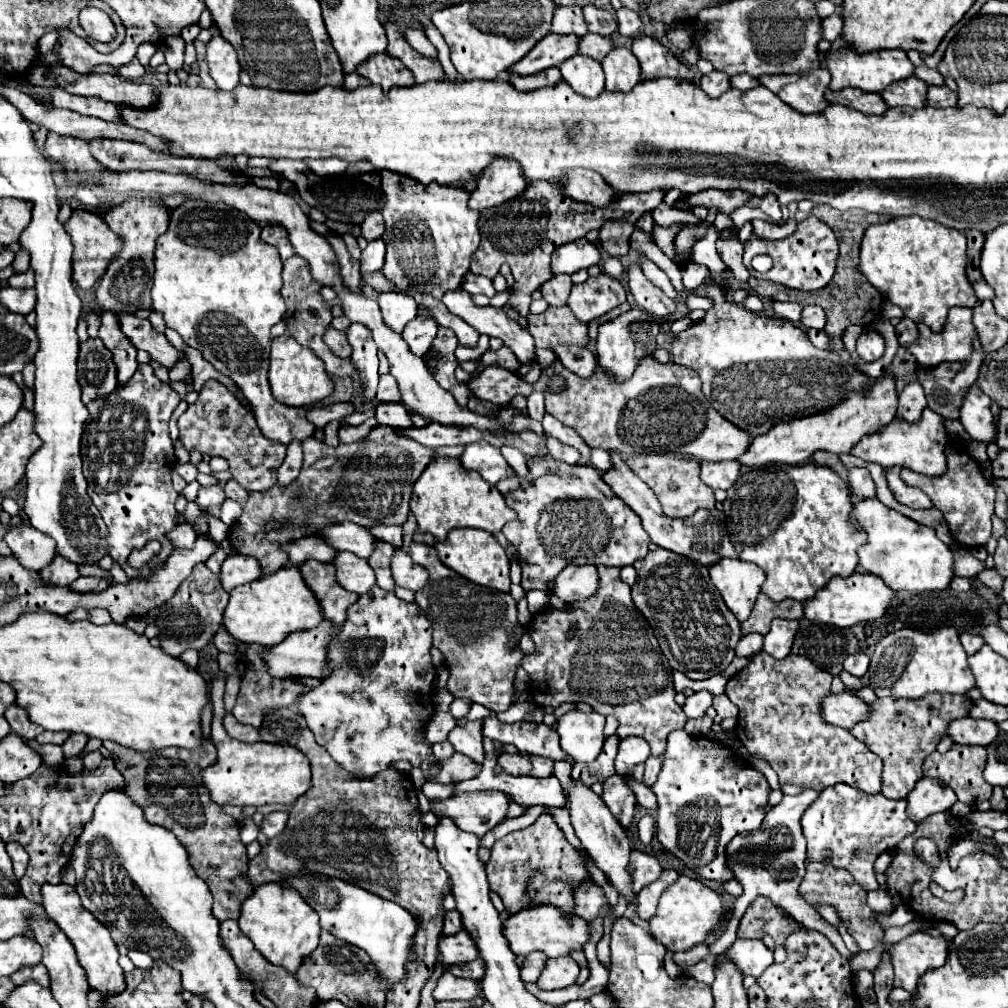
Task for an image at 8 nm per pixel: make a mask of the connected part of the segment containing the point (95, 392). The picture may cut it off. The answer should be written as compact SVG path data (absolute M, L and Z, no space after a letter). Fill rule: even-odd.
M87 339L79 351L79 383L83 391L83 403L109 395L117 389L117 367L111 359L111 351L101 339Z

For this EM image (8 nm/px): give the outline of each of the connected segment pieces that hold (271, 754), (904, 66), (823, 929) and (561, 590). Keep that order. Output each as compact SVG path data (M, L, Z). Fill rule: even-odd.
M223 679L211 681L211 703L215 709L213 725L211 725L211 741L214 743L219 757L217 763L203 769L203 781L209 789L209 795L219 805L265 805L265 803L285 803L293 805L303 793L311 789L311 767L307 755L291 745L275 745L275 743L243 743L231 739L223 727L223 691L226 682Z
M841 47L827 53L827 69L831 73L829 89L841 91L845 87L857 87L869 93L881 93L887 85L907 79L913 75L913 63L907 59L907 53L903 49L879 49L871 53L859 53L853 47Z
M803 789L799 795L783 795L783 801L765 815L761 829L757 829L753 833L741 833L737 837L733 837L733 841L727 845L727 863L733 869L737 881L743 885L743 895L733 905L733 913L727 923L727 929L709 946L710 953L723 954L735 943L737 927L739 927L739 921L741 921L745 909L759 895L763 895L763 897L771 899L773 903L777 903L779 907L787 909L793 915L793 919L803 923L807 929L815 929L815 931L823 933L845 959L851 959L853 953L845 947L837 927L833 927L831 923L821 919L815 913L815 909L797 893L797 887L805 875L805 837L801 833L799 819L803 815L803 811L817 799L817 795L819 793L813 789Z
M569 565L555 579L553 595L565 603L575 603L589 599L599 585L599 575L595 565Z

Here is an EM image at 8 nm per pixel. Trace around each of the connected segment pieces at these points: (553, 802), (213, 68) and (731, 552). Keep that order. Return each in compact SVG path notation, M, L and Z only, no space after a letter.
M484 737L483 748L484 753L487 753L487 757L485 757L485 765L483 765L483 769L481 769L479 777L454 783L455 793L462 791L495 790L503 791L505 795L511 795L511 797L513 797L513 801L521 799L521 801L517 801L517 803L519 803L519 805L523 805L523 807L533 807L533 805L565 807L565 805L567 805L567 797L565 797L565 793L563 793L563 787L561 787L561 783L559 783L553 775L551 775L551 777L547 777L547 779L535 779L535 777L531 777L530 775L513 777L513 775L508 775L504 771L499 773L499 775L495 775L495 773L493 773L493 767L495 767L495 755L493 755L493 751L495 751L494 742L491 739Z
M221 35L213 37L207 43L207 65L209 75L217 83L219 89L231 91L239 83L241 65L237 61L237 53L231 43L227 43Z
M611 451L611 459L613 459L613 469L603 473L605 483L617 493L617 497L621 497L643 521L643 527L647 529L651 541L663 549L669 549L673 553L679 553L687 559L693 559L705 567L711 567L715 563L719 563L719 559L731 557L737 559L737 551L729 541L727 529L725 529L725 515L719 509L699 509L695 511L695 515L687 517L687 519L669 519L667 515L663 515L661 505L657 501L657 497L653 495L653 491L631 473L631 469L625 465L625 461L621 459L619 453Z

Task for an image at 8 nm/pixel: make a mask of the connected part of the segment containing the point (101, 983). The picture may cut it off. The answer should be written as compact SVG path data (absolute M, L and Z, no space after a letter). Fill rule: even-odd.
M43 883L41 895L43 895L43 903L41 905L43 905L47 917L53 919L59 925L59 929L69 937L69 941L73 943L77 959L79 959L79 965L85 969L85 975L87 975L87 981L89 981L91 989L99 991L103 997L121 993L125 989L125 977L123 977L123 969L117 963L119 951L117 951L115 941L111 939L109 929L103 923L99 923L81 905L81 899L79 899L77 891L71 885L65 885L65 883L59 883L59 885Z

